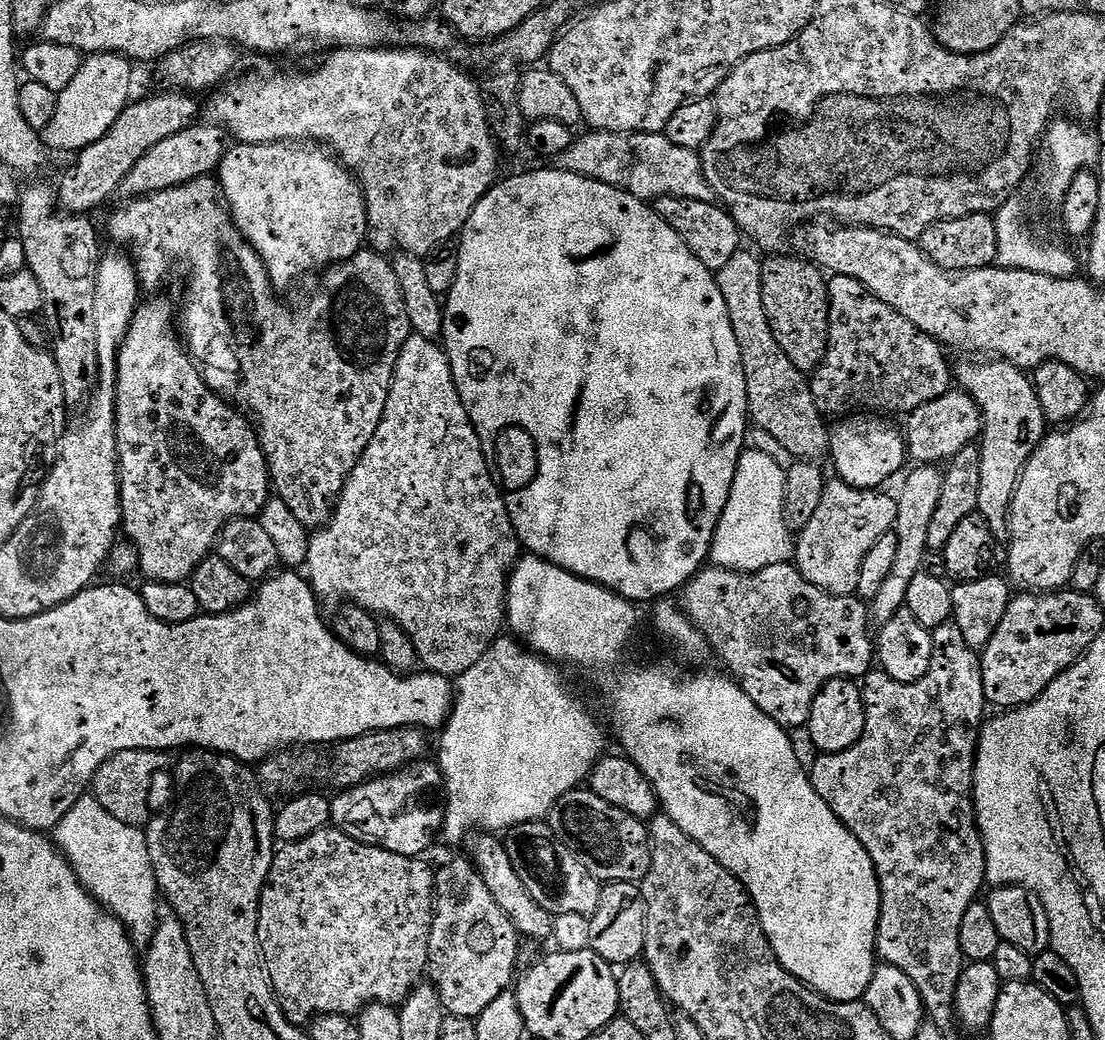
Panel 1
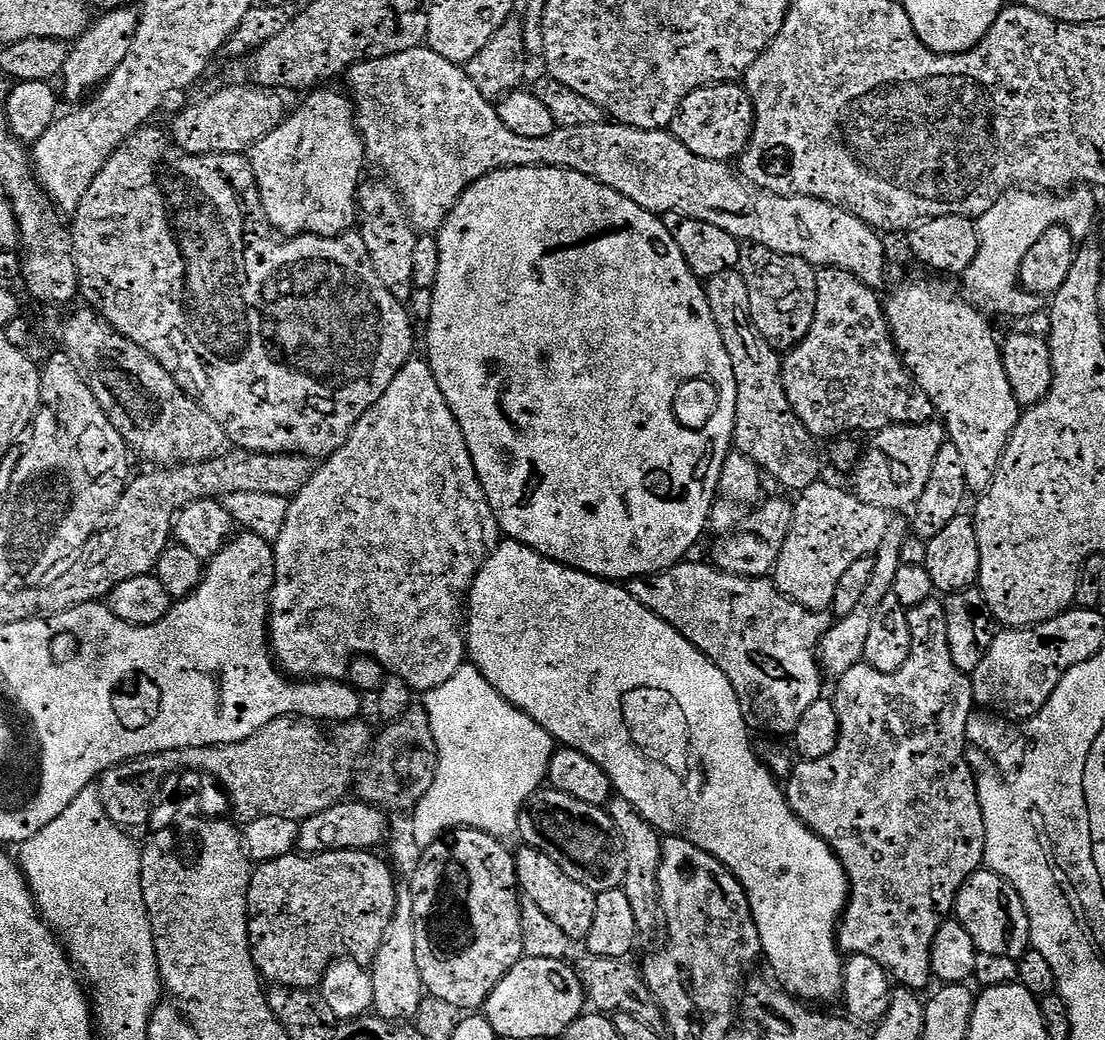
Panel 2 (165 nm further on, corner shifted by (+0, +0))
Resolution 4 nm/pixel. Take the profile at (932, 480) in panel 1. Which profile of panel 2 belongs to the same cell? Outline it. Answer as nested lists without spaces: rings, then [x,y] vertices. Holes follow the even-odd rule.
[[[893,519],[886,530],[886,538],[882,538],[882,546],[874,553],[874,574],[870,576],[870,586],[866,586],[866,594],[858,601],[858,607],[845,616],[839,617],[820,639],[818,659],[820,667],[829,677],[844,676],[851,667],[858,666],[866,654],[866,638],[870,638],[870,626],[874,622],[874,614],[878,606],[882,606],[882,598],[892,595],[894,578],[898,578],[898,570],[904,556],[904,543],[910,536],[910,524],[904,520]]]

